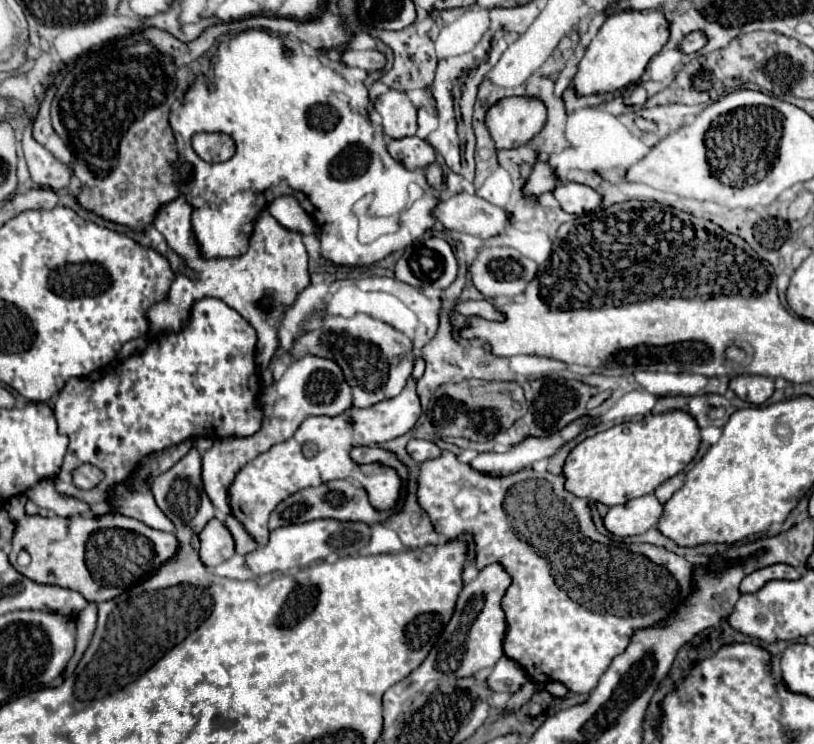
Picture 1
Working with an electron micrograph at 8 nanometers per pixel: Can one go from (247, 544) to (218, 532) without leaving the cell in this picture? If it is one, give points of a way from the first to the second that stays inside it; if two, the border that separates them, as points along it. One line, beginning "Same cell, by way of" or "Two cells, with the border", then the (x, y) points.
Two cells, with the border (226, 523), (226, 525), (230, 528), (232, 537), (234, 538), (236, 553)

